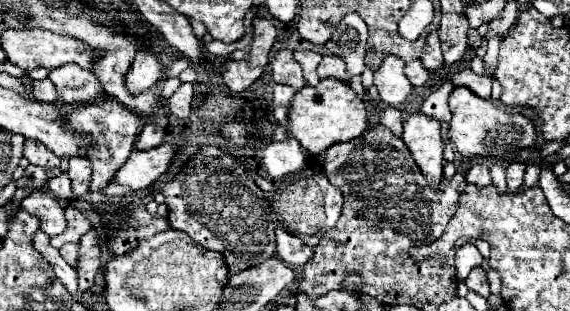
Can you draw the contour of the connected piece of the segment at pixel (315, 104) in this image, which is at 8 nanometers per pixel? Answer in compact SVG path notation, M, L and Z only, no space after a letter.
M325 78L317 86L305 84L291 104L289 104L289 126L287 134L295 138L309 154L323 154L329 146L339 142L349 142L359 138L367 130L367 110L363 100L351 90L349 84L341 84L341 80Z

